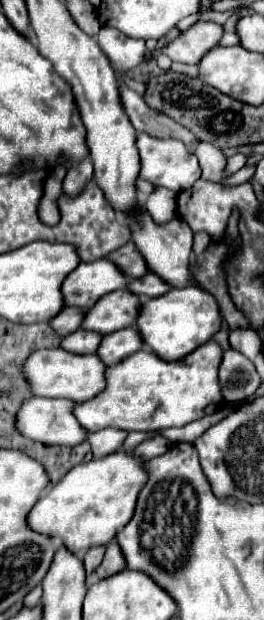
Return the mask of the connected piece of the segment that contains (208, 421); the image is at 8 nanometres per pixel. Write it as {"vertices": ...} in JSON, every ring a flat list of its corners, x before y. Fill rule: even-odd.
{"vertices":[[217,410,215,414,211,416,203,416,201,420,195,420,187,426,181,426,181,428,167,428,167,430,161,430,161,436,169,438,173,444,177,442,195,442,199,438,199,434,203,434,211,424,217,424,221,418,225,418,231,410]]}

